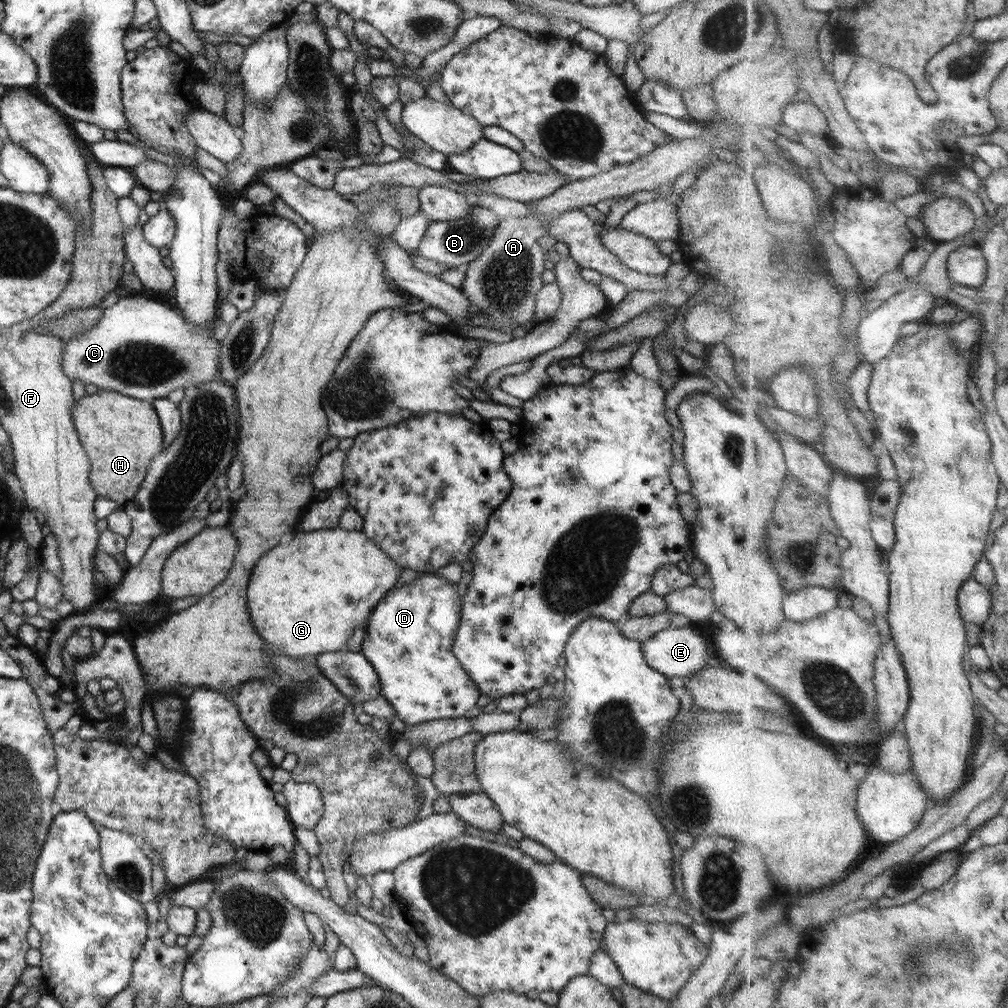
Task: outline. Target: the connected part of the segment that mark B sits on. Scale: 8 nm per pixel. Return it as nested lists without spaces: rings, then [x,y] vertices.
[[[475,204],[469,210],[469,215],[463,219],[430,221],[414,253],[448,265],[449,269],[456,269],[460,264],[469,264],[476,260],[484,252],[501,221],[501,218],[493,210]]]

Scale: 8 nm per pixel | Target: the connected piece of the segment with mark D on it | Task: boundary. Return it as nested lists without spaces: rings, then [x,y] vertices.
[[[421,573],[417,579],[395,587],[375,604],[366,622],[366,636],[361,642],[361,654],[378,673],[382,696],[407,725],[419,725],[438,719],[464,717],[472,710],[481,692],[476,683],[462,669],[452,652],[452,645],[460,616],[461,597],[456,584],[435,573]]]

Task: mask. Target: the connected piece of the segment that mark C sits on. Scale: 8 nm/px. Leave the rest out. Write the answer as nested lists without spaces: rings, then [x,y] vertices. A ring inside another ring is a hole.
[[[142,294],[132,295],[128,298],[120,298],[113,306],[104,309],[102,316],[99,318],[94,328],[85,330],[82,334],[74,338],[67,338],[63,340],[64,348],[62,357],[62,368],[65,373],[70,377],[70,382],[80,380],[84,386],[88,384],[95,384],[98,390],[110,390],[110,392],[120,392],[124,396],[130,396],[144,402],[152,402],[170,396],[170,392],[178,390],[178,388],[196,387],[200,384],[210,382],[219,378],[221,374],[221,342],[214,337],[211,333],[199,333],[193,324],[190,324],[180,310],[167,306],[154,299],[143,297]]]

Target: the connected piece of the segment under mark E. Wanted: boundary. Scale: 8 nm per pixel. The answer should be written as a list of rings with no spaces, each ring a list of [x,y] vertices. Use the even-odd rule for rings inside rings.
[[[692,625],[688,627],[672,626],[654,633],[641,642],[641,649],[646,665],[668,678],[680,676],[686,680],[716,660],[712,642],[698,634],[698,630]]]

